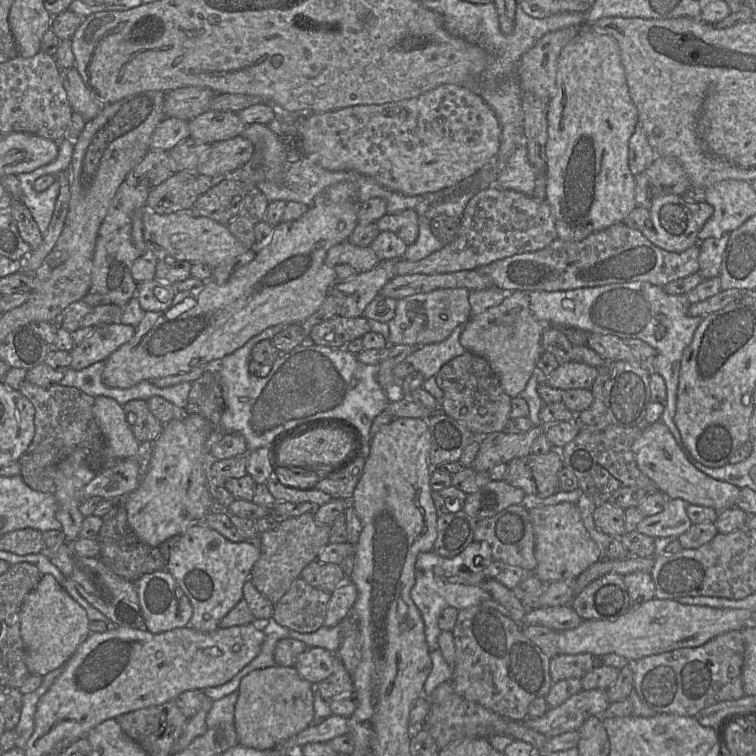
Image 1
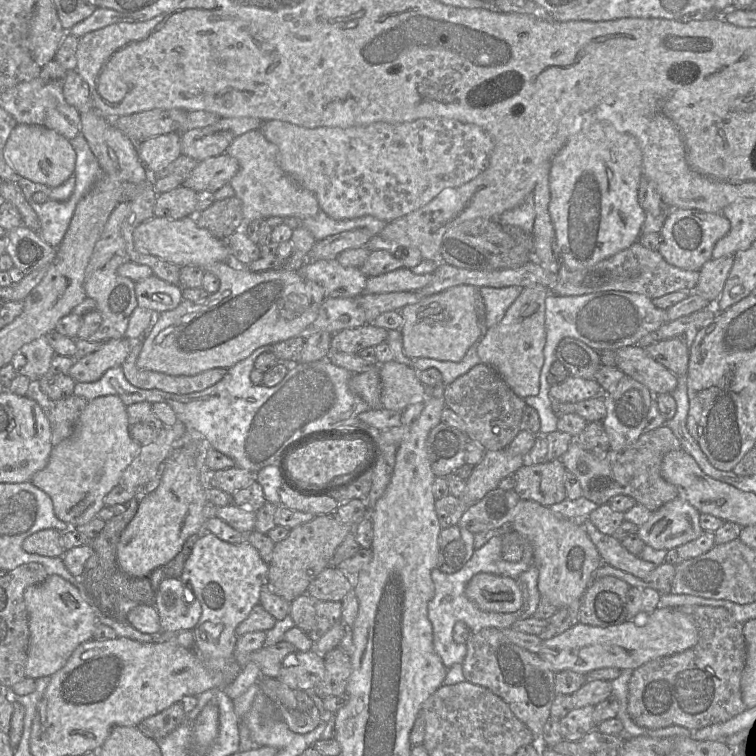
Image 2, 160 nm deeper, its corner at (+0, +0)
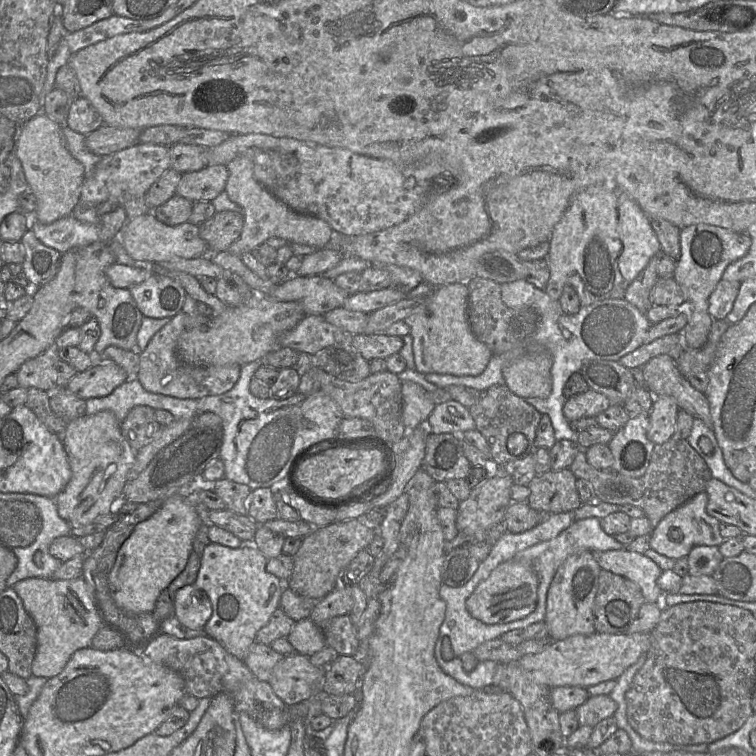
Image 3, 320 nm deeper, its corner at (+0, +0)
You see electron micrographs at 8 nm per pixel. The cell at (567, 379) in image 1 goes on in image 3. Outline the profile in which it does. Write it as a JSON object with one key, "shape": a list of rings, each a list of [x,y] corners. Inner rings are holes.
{"shape":[[[588,389],[586,392],[566,398],[563,406],[563,414],[567,421],[583,417],[595,418],[610,405],[611,403],[605,395]]]}

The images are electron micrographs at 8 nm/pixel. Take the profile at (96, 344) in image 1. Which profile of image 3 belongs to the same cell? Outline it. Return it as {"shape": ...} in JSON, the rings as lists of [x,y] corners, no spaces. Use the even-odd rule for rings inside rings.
{"shape":[[[95,361],[87,370],[78,372],[67,389],[84,400],[105,397],[127,381],[124,369],[112,361]]]}

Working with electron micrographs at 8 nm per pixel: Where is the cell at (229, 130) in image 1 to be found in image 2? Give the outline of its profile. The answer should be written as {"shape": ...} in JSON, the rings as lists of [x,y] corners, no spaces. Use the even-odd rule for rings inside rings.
{"shape":[[[211,126],[181,133],[181,154],[200,162],[225,153],[232,139],[211,131]]]}

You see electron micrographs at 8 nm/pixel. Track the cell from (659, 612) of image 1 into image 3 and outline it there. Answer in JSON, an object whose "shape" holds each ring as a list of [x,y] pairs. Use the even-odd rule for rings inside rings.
{"shape":[[[651,633],[576,634],[553,641],[538,653],[523,655],[518,663],[523,669],[532,673],[537,683],[549,688],[579,686],[587,689],[604,681],[617,680],[642,654],[649,651],[650,646]]]}

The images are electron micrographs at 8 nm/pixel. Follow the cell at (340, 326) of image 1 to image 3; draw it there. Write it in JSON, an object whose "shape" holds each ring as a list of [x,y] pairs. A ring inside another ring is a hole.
{"shape":[[[356,334],[349,336],[349,341],[357,352],[368,361],[374,358],[386,359],[399,353],[403,347],[402,337],[387,334]]]}

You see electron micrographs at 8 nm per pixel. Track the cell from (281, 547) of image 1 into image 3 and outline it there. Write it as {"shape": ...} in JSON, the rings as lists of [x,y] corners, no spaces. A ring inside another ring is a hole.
{"shape":[[[357,519],[334,521],[315,529],[302,539],[302,544],[293,558],[293,572],[286,586],[295,593],[309,598],[322,599],[339,583],[344,570],[359,551],[367,549],[376,530]]]}

